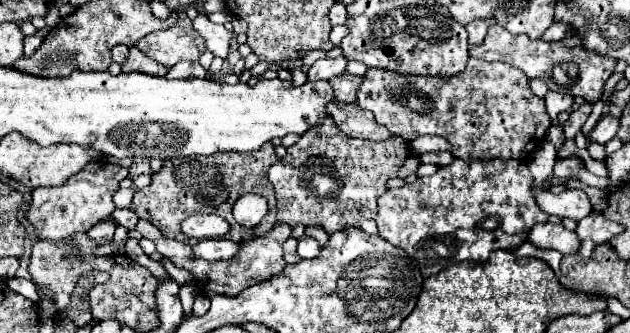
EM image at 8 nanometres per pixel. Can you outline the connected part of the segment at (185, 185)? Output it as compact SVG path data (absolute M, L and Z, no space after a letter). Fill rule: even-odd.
M271 142L263 144L263 148L259 148L257 152L249 152L249 156L237 156L237 152L229 152L229 156L193 156L193 160L171 158L163 164L161 172L153 174L153 182L147 188L143 188L141 192L135 194L135 198L131 202L131 210L141 220L147 220L153 226L157 226L165 238L181 240L185 244L193 244L191 238L183 238L183 232L179 228L181 220L185 220L191 214L201 212L201 206L197 204L197 196L213 196L213 194L217 194L219 190L225 188L225 190L229 190L231 196L225 204L221 204L217 208L217 214L223 216L225 220L229 220L229 224L231 224L231 232L227 234L227 238L241 242L241 240L245 240L247 234L249 236L261 236L261 234L269 232L269 228L273 228L273 224L275 224L275 212L277 212L275 210L275 190L273 190L273 184L267 178L267 170L275 162L277 162L277 156L275 156L275 148L273 148ZM245 192L261 194L263 198L267 198L267 204L269 204L265 218L253 230L239 226L233 220L233 214L231 214L231 206Z

